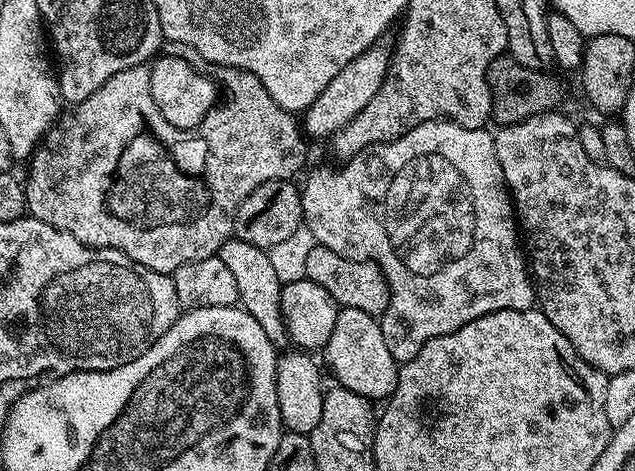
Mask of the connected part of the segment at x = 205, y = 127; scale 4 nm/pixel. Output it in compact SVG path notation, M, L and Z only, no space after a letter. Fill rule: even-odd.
M146 63L136 64L127 70L119 70L119 74L107 78L107 82L103 82L103 86L95 90L95 94L91 94L83 102L72 105L58 119L57 123L45 133L44 140L28 161L29 177L24 177L23 180L28 215L71 234L88 248L110 248L156 272L171 274L187 262L199 262L203 258L218 255L222 246L233 236L233 219L243 198L247 198L251 190L255 190L268 180L287 180L296 177L296 172L300 170L301 163L305 160L307 140L298 117L283 106L279 106L279 102L275 102L275 98L267 94L263 82L259 82L255 74L238 68L223 67L218 67L216 72L215 80L220 85L219 103L193 129L177 129L163 118L163 114L156 108L151 98L151 68Z

